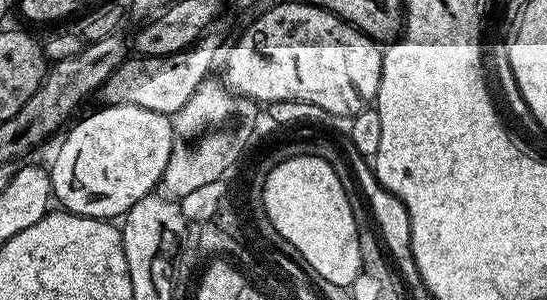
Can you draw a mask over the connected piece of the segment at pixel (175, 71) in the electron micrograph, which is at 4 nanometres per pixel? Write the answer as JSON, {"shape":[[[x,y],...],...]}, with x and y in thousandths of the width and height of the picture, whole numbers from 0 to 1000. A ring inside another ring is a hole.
{"shape":[[[377,107],[342,167],[324,180],[307,180],[289,193],[271,187],[236,187],[221,210],[221,223],[199,257],[183,293],[183,337],[196,353],[218,347],[247,347],[254,360],[276,360],[276,373],[293,380],[325,380],[349,333],[356,293],[375,260],[384,257],[389,203],[397,193],[397,163],[404,153],[404,127],[391,107]]]}

